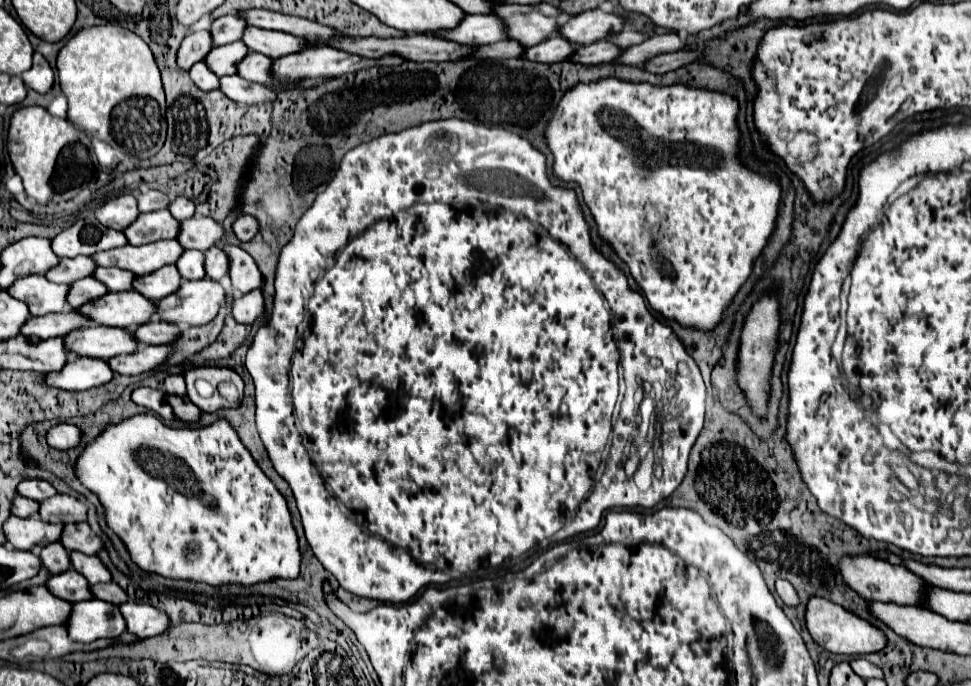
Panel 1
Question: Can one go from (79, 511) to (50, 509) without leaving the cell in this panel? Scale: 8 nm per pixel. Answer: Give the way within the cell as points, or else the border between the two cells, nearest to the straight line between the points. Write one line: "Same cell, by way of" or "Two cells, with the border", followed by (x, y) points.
Same cell, by way of (65, 506)

